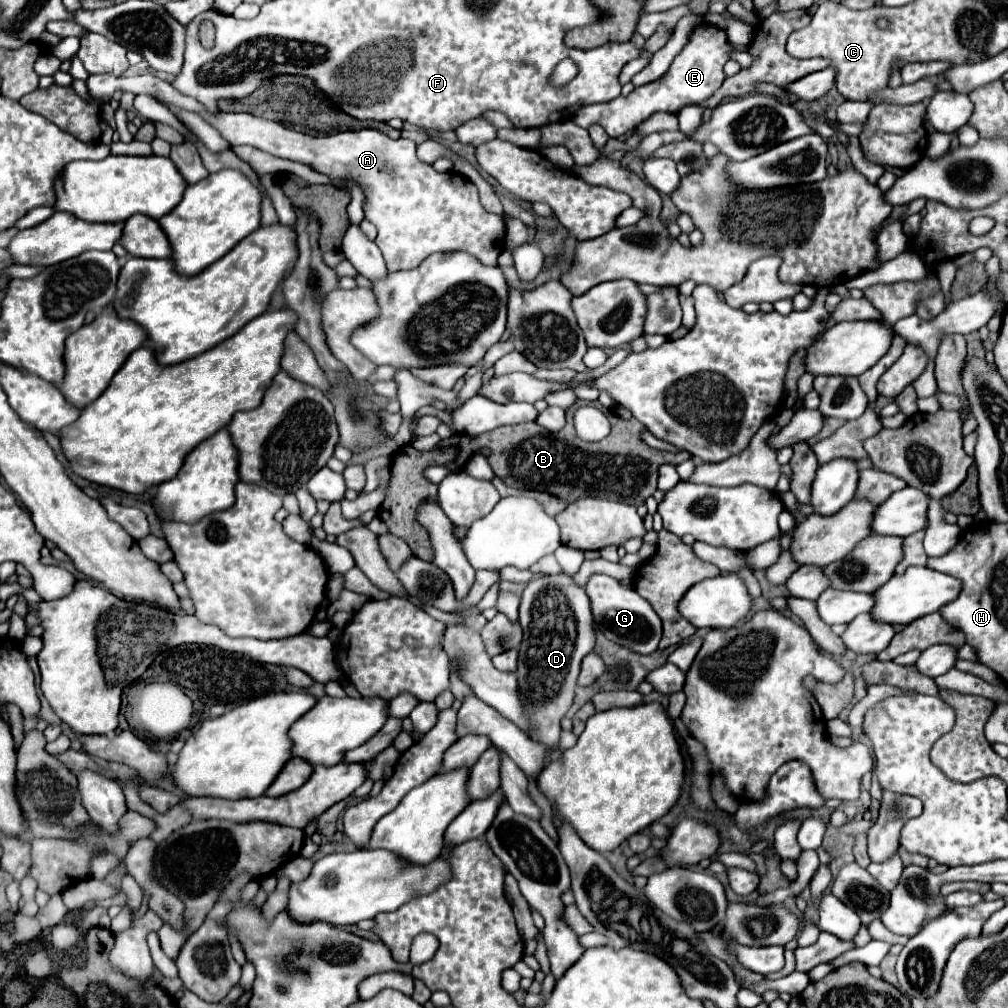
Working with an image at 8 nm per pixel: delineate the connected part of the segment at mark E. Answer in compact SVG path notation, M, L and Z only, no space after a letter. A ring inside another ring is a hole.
M697 25L691 31L689 41L685 43L685 47L681 49L681 53L673 59L669 71L659 77L653 83L647 83L645 87L635 87L625 101L609 101L599 105L599 119L603 119L603 123L611 123L611 127L607 127L607 131L633 131L639 123L643 123L647 117L651 117L657 111L665 111L665 113L679 113L685 105L693 105L693 103L703 103L705 99L709 99L723 83L725 75L723 75L723 65L729 61L727 55L731 51L735 51L737 47L733 47L727 41L727 35L721 27L717 25Z

